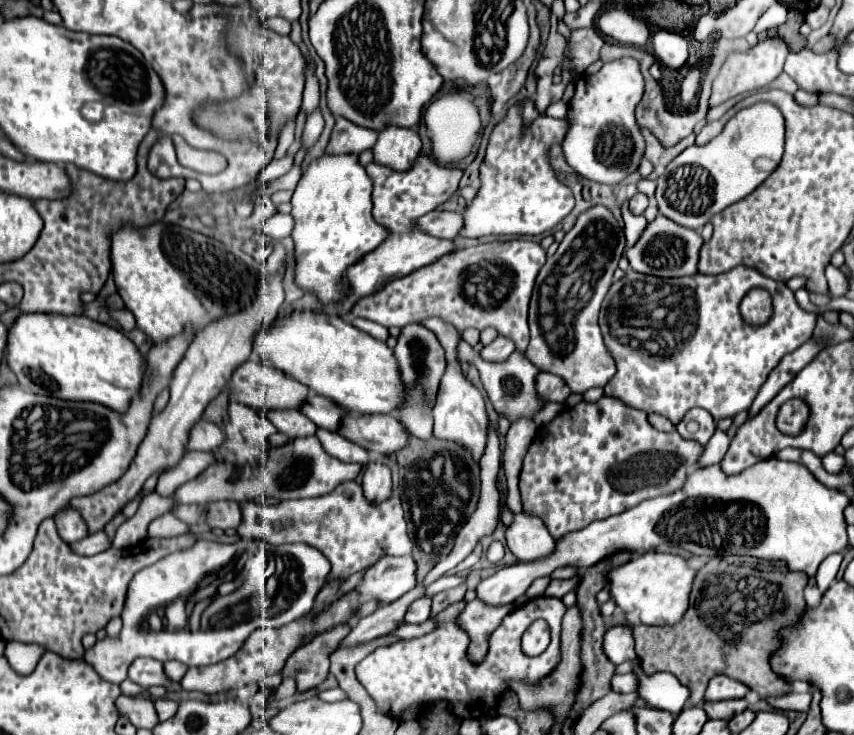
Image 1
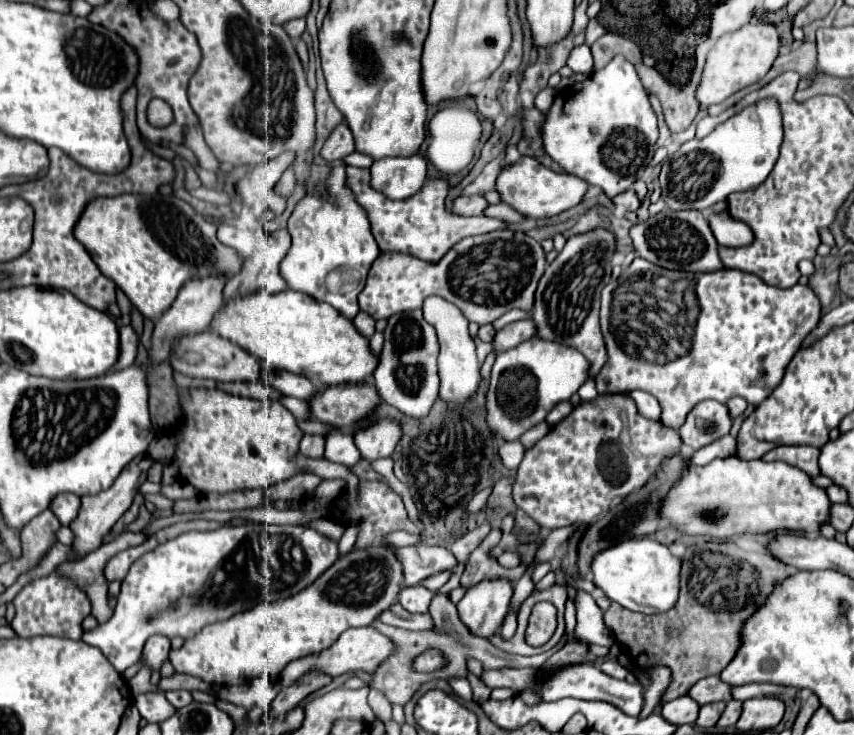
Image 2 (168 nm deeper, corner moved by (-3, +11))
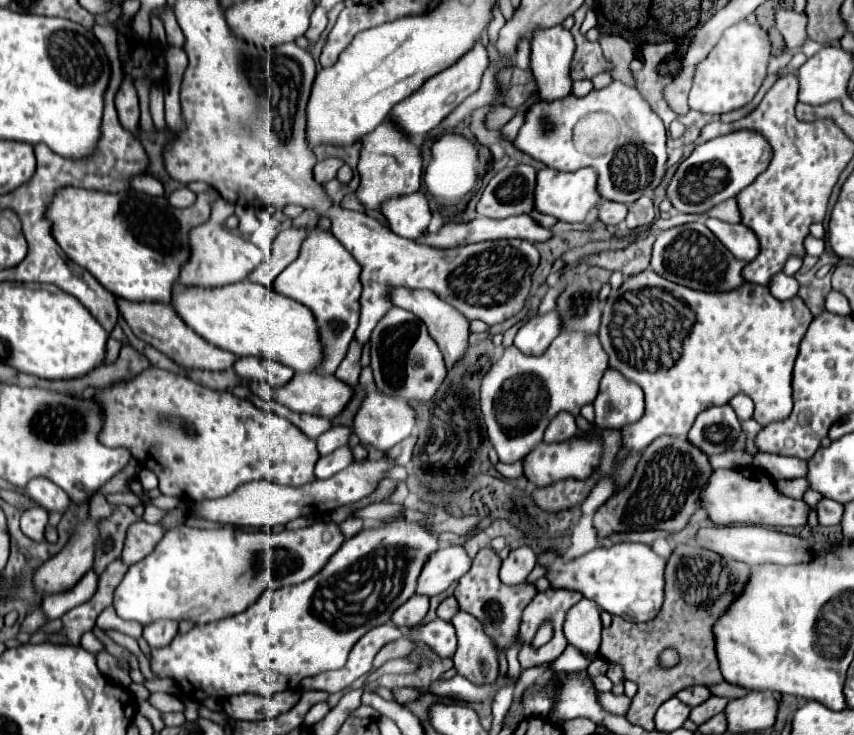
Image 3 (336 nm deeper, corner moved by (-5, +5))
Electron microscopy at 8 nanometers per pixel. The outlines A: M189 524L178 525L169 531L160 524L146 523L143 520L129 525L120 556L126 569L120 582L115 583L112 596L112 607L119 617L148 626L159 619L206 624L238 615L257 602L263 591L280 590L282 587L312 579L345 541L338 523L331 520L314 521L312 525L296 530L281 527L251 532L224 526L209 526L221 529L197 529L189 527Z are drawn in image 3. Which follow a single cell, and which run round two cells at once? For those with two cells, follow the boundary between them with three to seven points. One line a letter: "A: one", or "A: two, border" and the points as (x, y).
A: two, border (166, 531), (148, 554), (126, 567)

